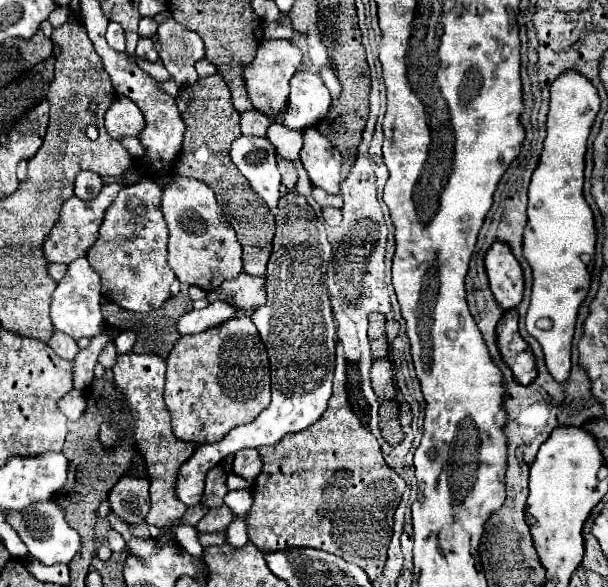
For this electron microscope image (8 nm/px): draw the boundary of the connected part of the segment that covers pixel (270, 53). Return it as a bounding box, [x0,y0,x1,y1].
[244,39,302,118]

